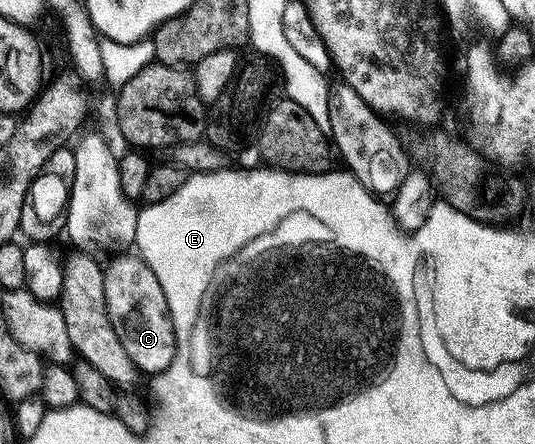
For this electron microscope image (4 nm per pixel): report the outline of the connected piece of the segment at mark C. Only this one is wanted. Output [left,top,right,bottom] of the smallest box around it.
[104,253,178,377]

